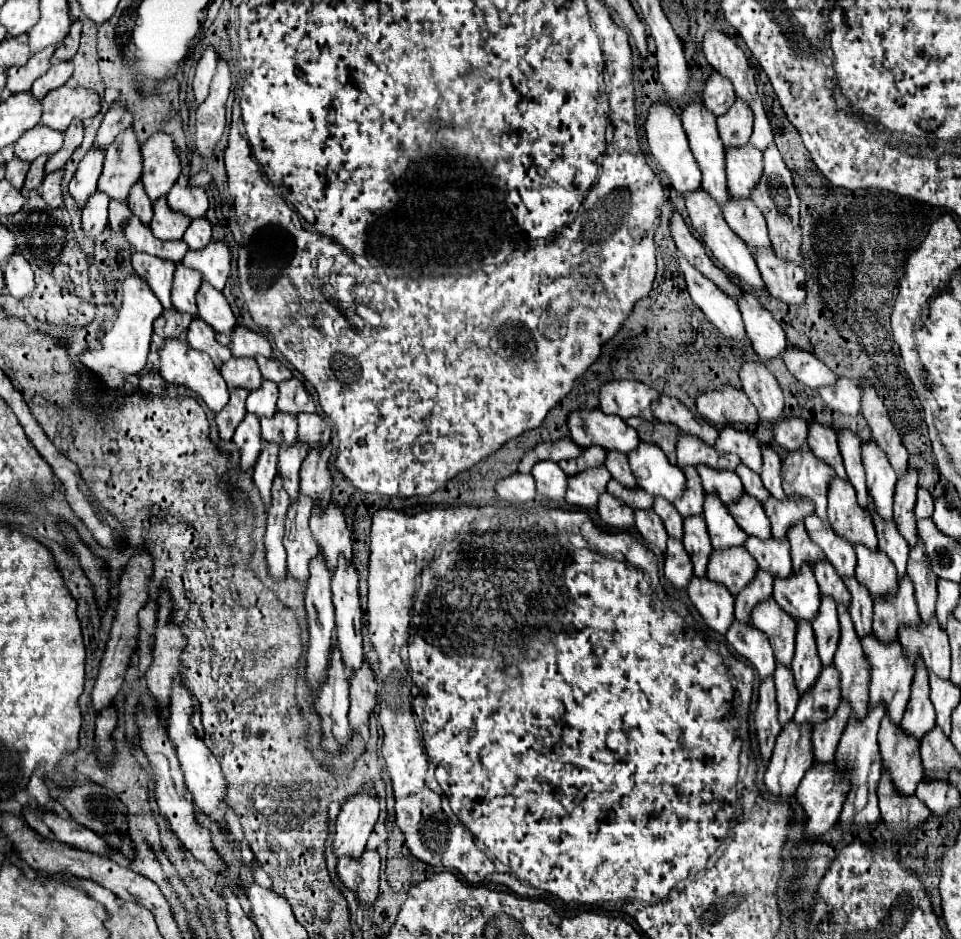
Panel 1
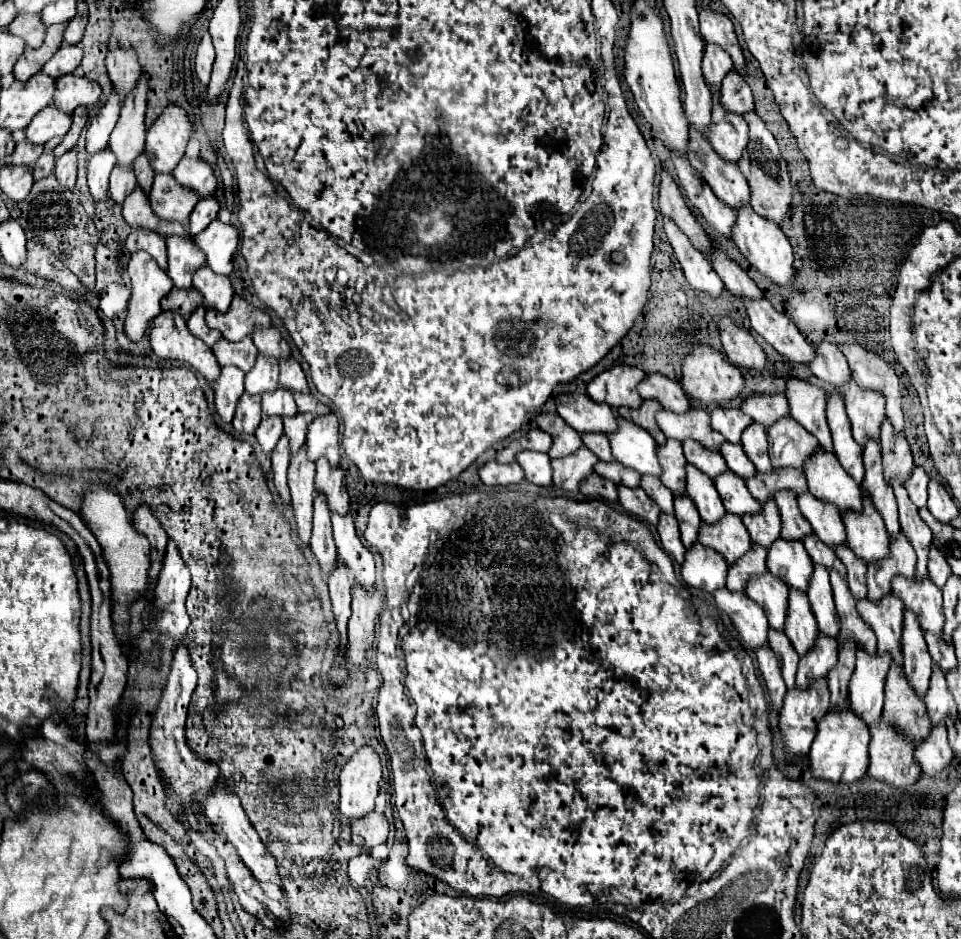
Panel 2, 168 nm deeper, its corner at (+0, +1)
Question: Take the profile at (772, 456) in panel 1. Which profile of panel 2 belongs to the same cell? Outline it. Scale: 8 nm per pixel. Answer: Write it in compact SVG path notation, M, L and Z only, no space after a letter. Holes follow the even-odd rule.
M752 424L744 430L742 434L742 448L746 452L746 456L754 462L754 466L758 468L758 472L768 474L772 464L768 458L768 436L766 436L766 428L762 424Z

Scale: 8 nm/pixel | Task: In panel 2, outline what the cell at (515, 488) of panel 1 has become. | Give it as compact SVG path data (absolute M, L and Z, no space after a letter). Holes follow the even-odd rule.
M488 462L480 470L480 478L486 486L510 486L510 484L524 482L524 472L516 462L508 466L498 462Z

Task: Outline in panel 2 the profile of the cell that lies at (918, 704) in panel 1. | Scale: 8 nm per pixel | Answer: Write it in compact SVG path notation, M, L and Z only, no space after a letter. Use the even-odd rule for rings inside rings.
M904 610L904 632L902 632L902 654L904 654L904 672L912 690L924 698L930 686L932 674L932 658L928 654L924 632L916 616Z

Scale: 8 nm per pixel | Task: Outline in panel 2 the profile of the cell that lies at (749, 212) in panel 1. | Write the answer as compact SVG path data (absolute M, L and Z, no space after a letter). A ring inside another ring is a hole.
M690 128L688 160L692 168L708 182L712 192L732 210L738 210L742 204L750 204L750 188L740 168L732 162L722 160L712 150L710 142L692 128Z

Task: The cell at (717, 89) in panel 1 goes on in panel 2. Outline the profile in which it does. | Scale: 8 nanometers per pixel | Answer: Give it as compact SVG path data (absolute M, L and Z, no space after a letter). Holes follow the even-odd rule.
M714 44L706 46L704 60L702 60L702 72L704 72L704 80L706 80L706 86L710 88L710 92L714 92L714 94L720 92L720 84L732 68L734 68L734 64L722 48L716 48Z

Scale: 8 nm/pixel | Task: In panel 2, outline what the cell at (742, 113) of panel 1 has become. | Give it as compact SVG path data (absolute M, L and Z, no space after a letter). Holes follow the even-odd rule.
M728 72L728 76L722 82L720 102L728 112L734 112L738 116L744 116L746 112L754 110L754 96L746 80L736 72Z

